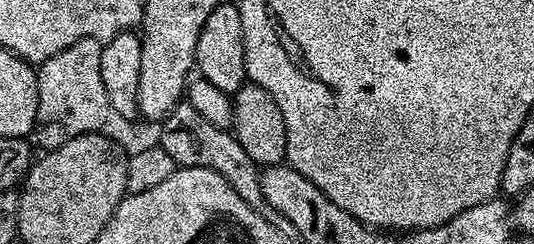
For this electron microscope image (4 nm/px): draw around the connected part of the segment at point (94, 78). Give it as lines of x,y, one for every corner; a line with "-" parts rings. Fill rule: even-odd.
79,39
39,64
36,71
38,113
34,143
41,152
58,149
66,145
66,141
74,141
74,137
103,132
108,118
113,118
110,97
106,97
106,85
102,85
103,48
101,40

